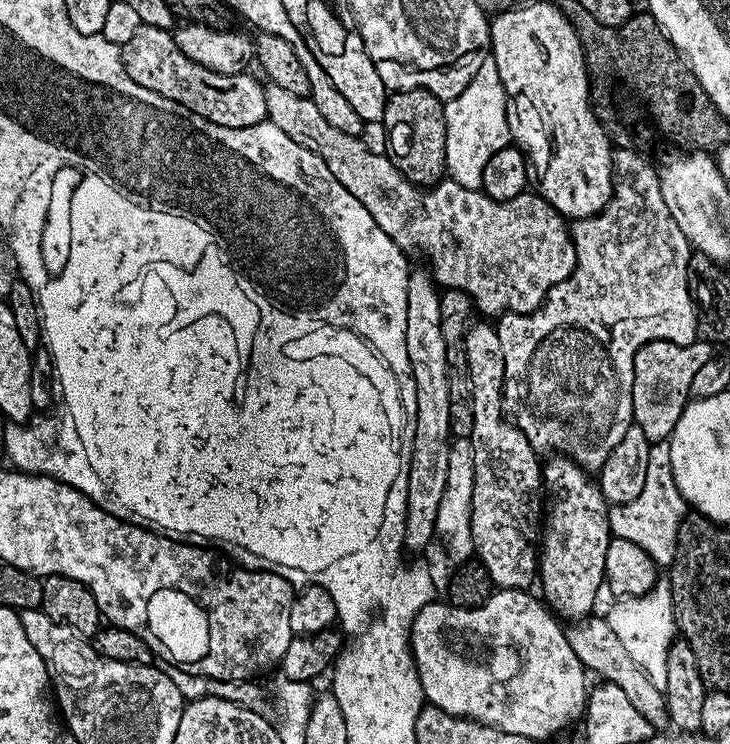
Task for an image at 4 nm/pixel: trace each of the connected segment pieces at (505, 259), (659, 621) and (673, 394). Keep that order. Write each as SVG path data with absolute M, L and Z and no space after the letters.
M268 84L264 93L270 123L290 134L298 146L317 152L322 162L326 162L326 170L330 170L336 181L346 186L346 190L350 190L350 194L354 194L354 198L370 210L370 218L386 230L388 237L399 248L411 250L420 247L428 259L426 264L432 279L441 289L462 290L472 299L473 305L479 311L481 308L486 315L496 318L506 312L535 312L544 303L548 291L576 269L576 247L565 217L555 212L535 191L519 192L509 200L492 200L480 188L458 186L458 182L450 178L441 179L440 183L431 185L425 191L423 187L411 184L383 151L371 152L360 136L351 136L338 130L338 126L330 126L330 122L318 114L318 106L311 98L290 94L290 90L277 84Z
M657 582L644 596L625 596L617 599L615 603L616 605L606 612L606 619L611 630L618 634L622 644L626 646L634 662L647 674L650 682L664 690L667 686L667 654L678 636L671 587L667 583Z
M702 339L692 344L675 344L669 340L656 340L656 346L648 350L648 358L634 358L634 390L632 391L632 424L646 434L650 442L668 440L674 426L678 426L678 418L682 418L682 410L690 403L692 391L690 382L694 382L694 374L706 366L714 358L713 345Z

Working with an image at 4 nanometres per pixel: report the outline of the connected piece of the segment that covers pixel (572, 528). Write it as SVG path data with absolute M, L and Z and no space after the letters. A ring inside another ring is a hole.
M563 454L553 455L549 460L552 461L542 468L542 488L546 493L547 508L542 524L542 543L538 548L538 584L544 587L543 599L553 613L579 622L593 611L591 608L596 604L600 588L602 592L605 585L606 549L612 537L608 518L610 505L600 493L599 483L581 465L573 463Z

